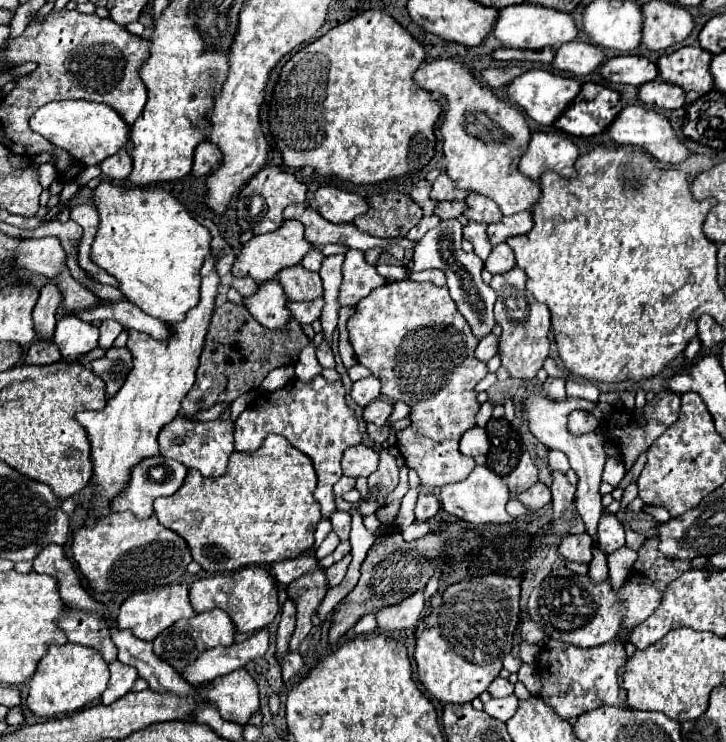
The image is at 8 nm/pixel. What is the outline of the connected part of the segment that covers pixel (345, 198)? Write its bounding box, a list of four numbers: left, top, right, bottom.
[310,186,368,224]

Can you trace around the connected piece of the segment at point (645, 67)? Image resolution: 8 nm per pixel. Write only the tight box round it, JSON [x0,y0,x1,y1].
[598,54,658,86]

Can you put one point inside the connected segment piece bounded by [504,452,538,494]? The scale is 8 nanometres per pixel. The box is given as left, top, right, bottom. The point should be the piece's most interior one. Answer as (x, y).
(525, 474)

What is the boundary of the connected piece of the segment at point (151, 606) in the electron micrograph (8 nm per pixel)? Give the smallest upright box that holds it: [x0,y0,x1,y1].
[116,584,196,640]

